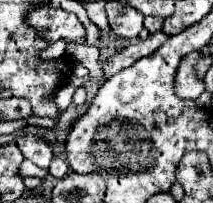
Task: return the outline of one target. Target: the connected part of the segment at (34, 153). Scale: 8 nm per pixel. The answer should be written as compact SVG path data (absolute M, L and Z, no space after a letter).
M23 136L23 138L17 138L17 146L27 160L31 160L33 164L37 164L41 168L49 168L51 158L53 158L53 148L45 138Z

